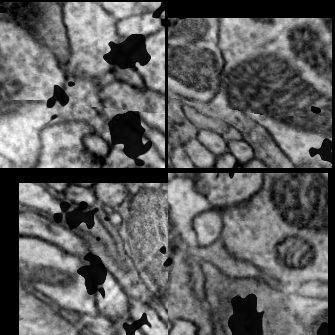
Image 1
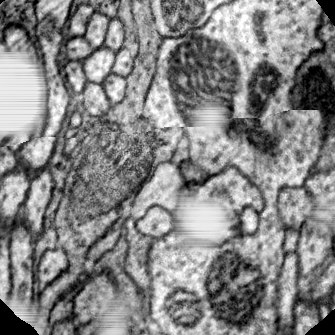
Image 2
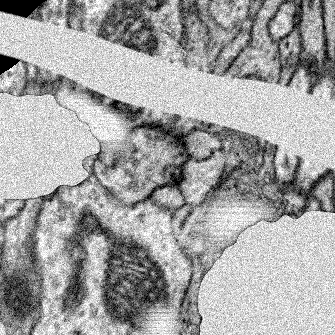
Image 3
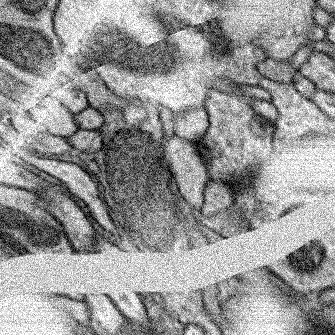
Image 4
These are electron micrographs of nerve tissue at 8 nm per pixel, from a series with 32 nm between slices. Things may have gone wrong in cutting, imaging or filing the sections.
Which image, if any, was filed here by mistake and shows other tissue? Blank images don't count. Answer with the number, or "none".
none

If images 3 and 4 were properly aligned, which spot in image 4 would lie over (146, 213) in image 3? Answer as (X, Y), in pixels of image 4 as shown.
(194, 99)

